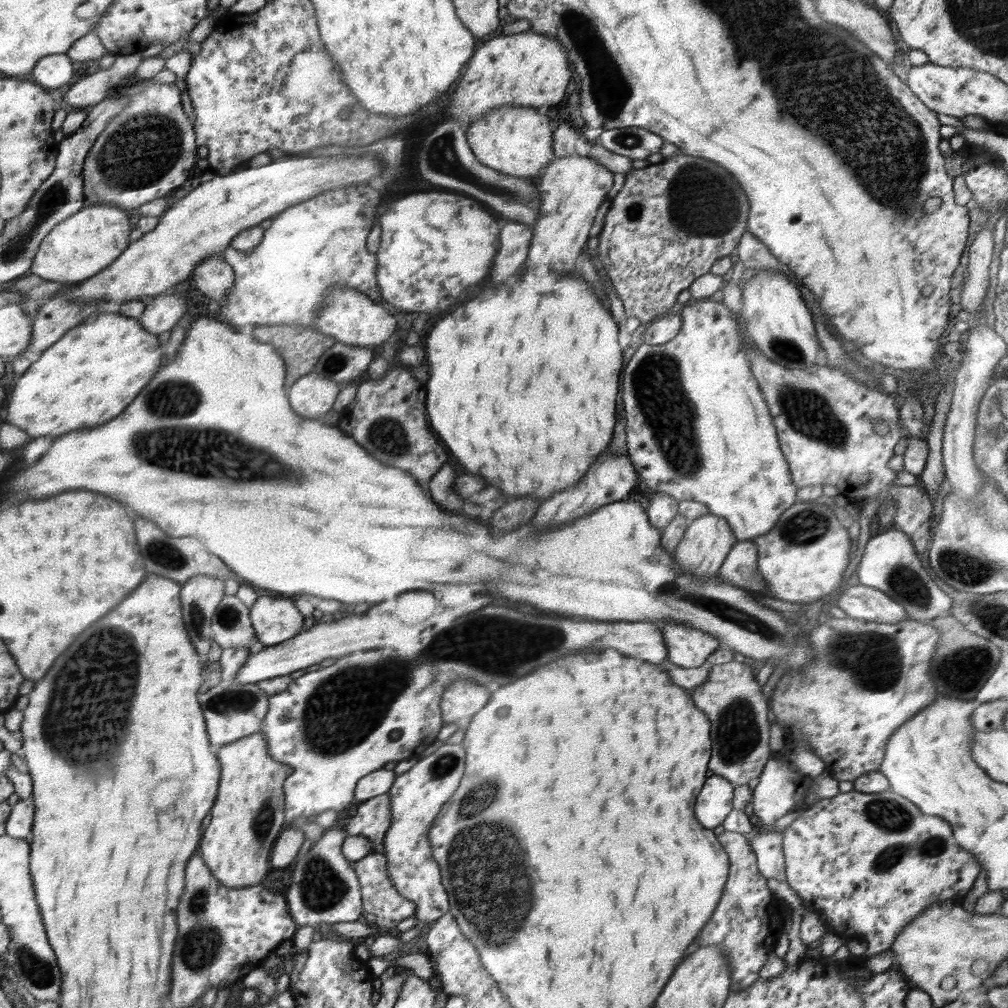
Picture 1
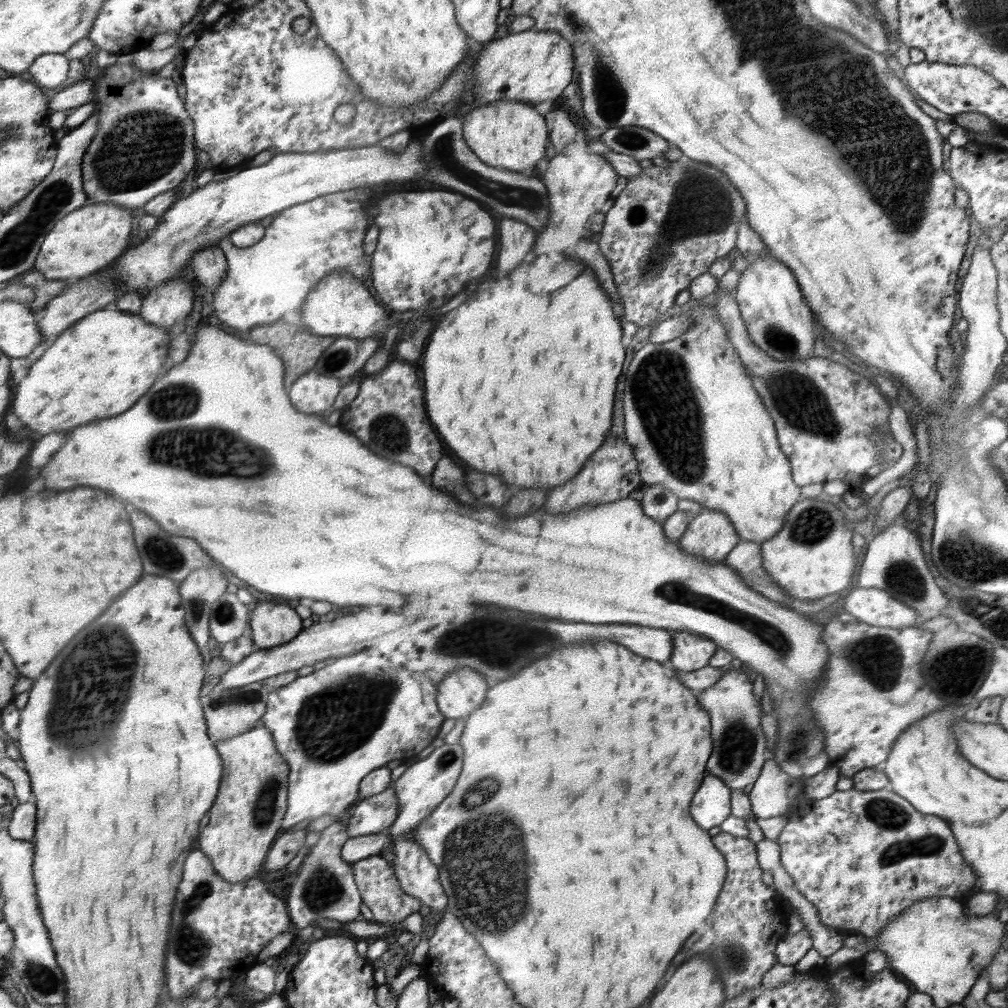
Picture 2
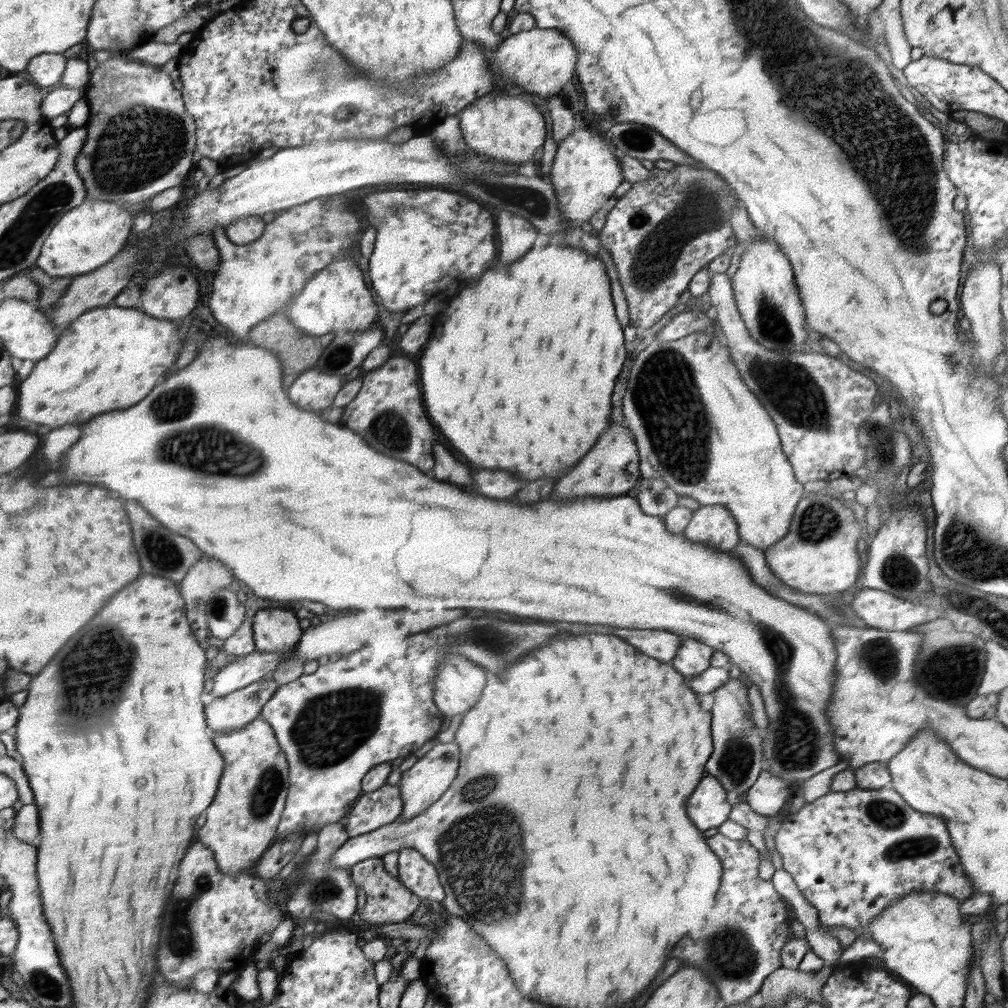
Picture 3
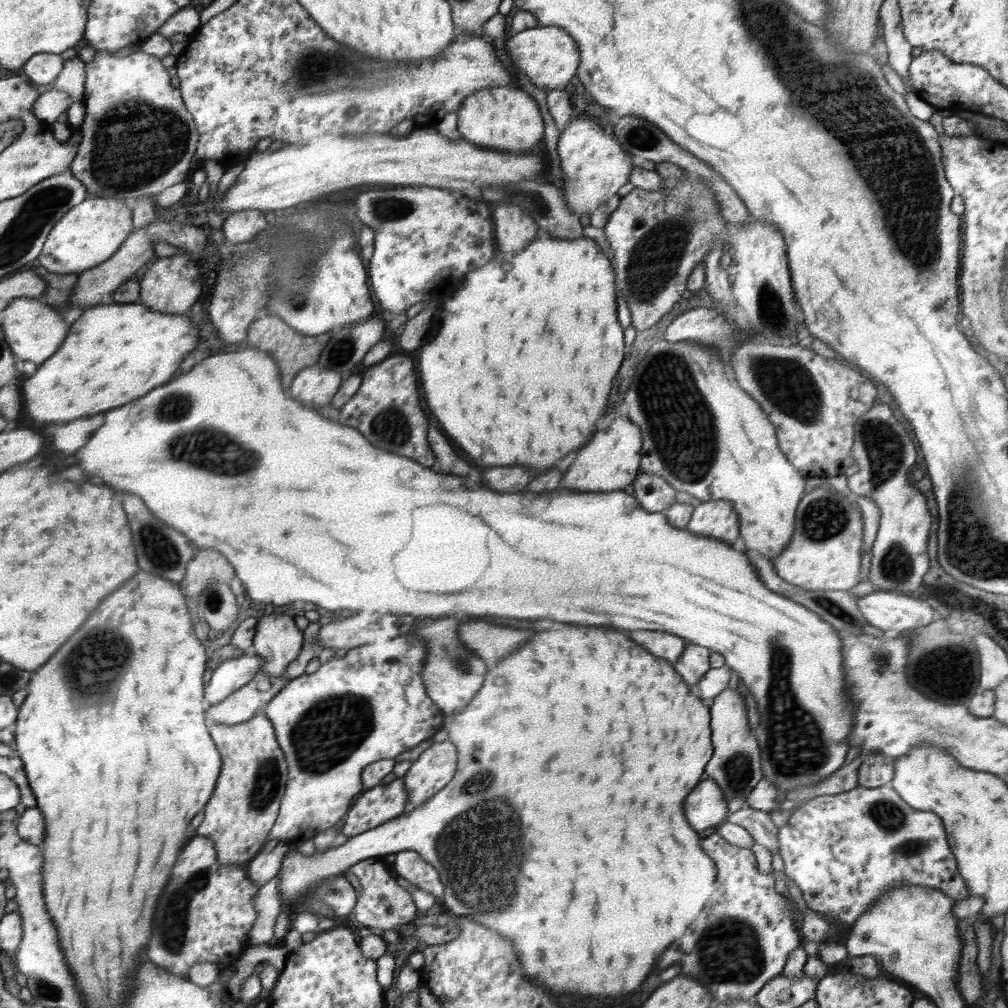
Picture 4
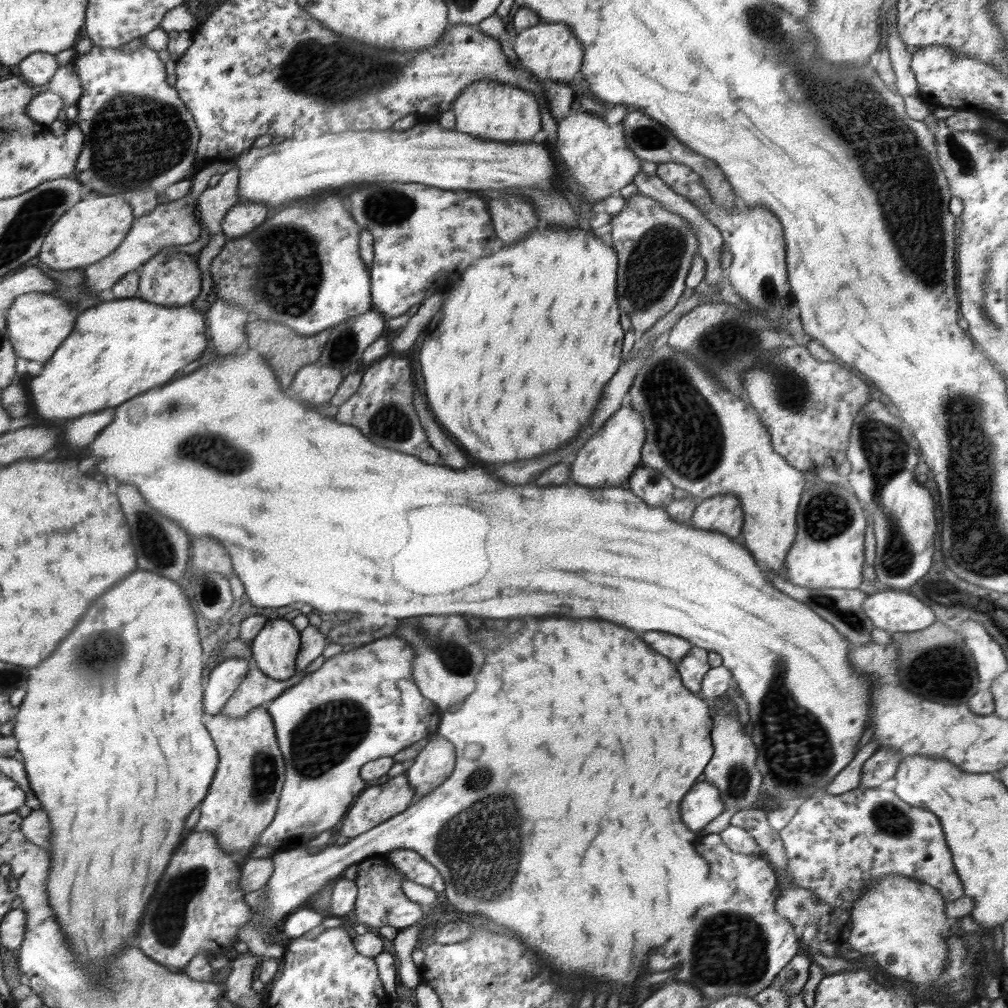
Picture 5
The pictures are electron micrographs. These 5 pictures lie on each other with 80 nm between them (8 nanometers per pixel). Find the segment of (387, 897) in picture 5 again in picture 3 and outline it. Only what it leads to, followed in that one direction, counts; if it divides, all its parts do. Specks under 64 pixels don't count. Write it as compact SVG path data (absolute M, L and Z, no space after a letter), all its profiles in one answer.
M374 856L349 868L352 872L352 880L356 886L360 886L366 894L366 904L360 918L368 925L390 925L392 922L404 922L408 916L412 916L418 910L420 898L414 896L406 887L402 886L396 878L392 878L380 860L380 856Z

